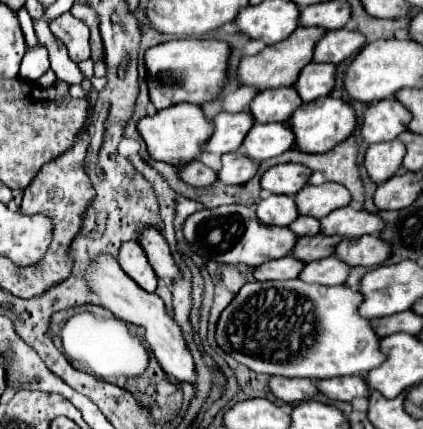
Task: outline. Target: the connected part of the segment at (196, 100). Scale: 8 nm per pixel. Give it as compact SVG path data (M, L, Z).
M174 39L160 43L146 51L144 61L148 69L150 101L156 109L172 107L178 103L204 105L214 101L226 85L226 69L230 59L230 45L218 39Z

